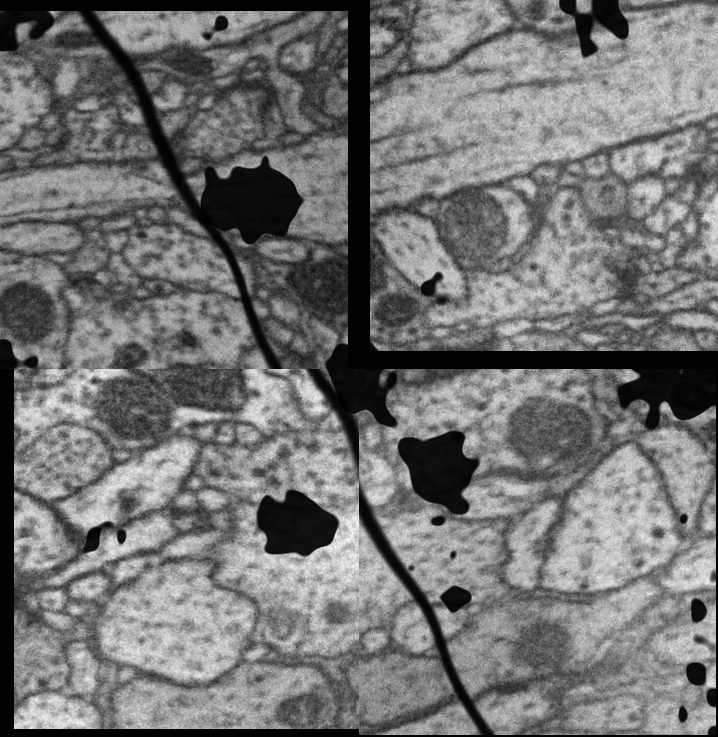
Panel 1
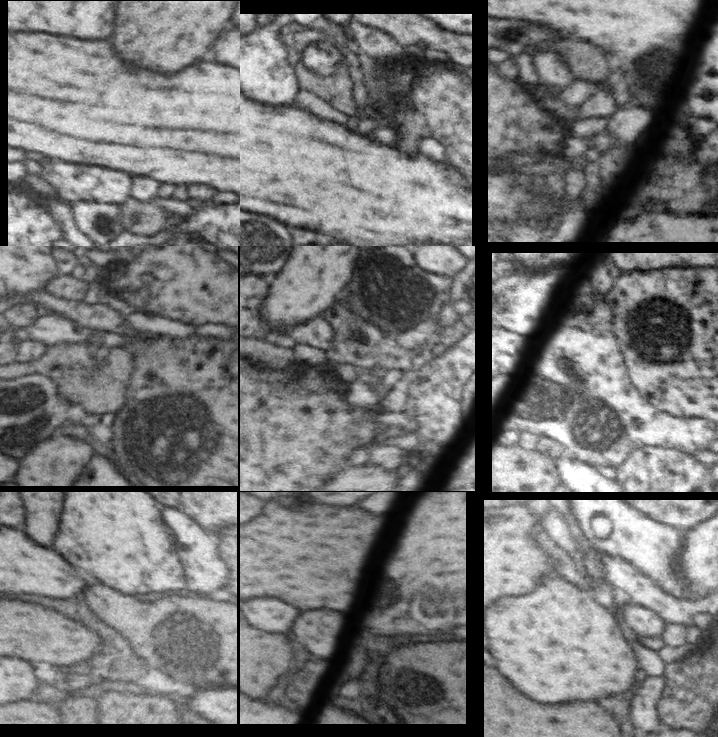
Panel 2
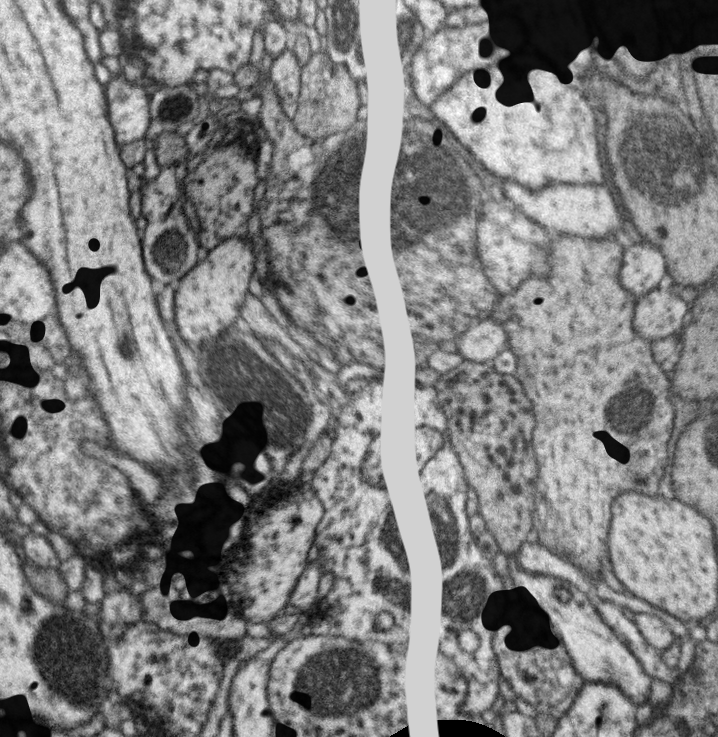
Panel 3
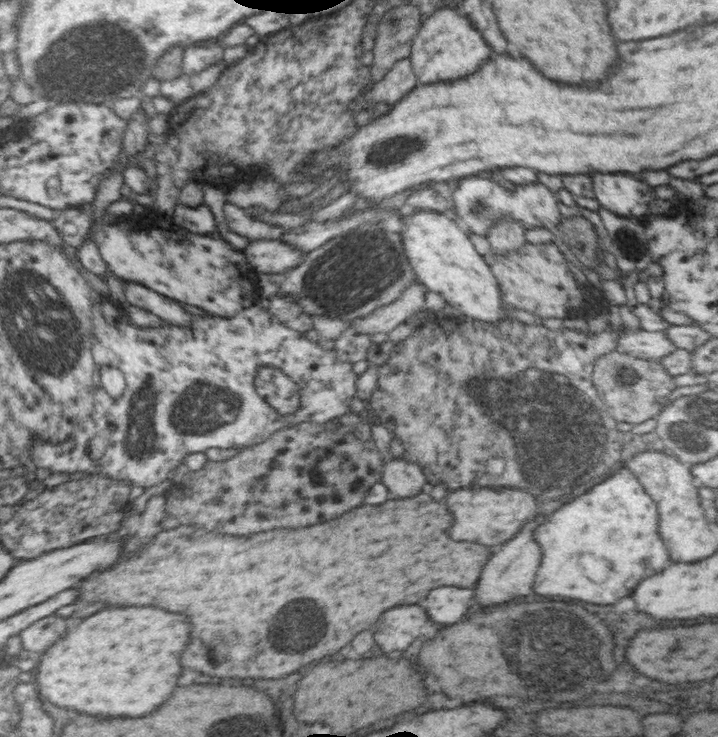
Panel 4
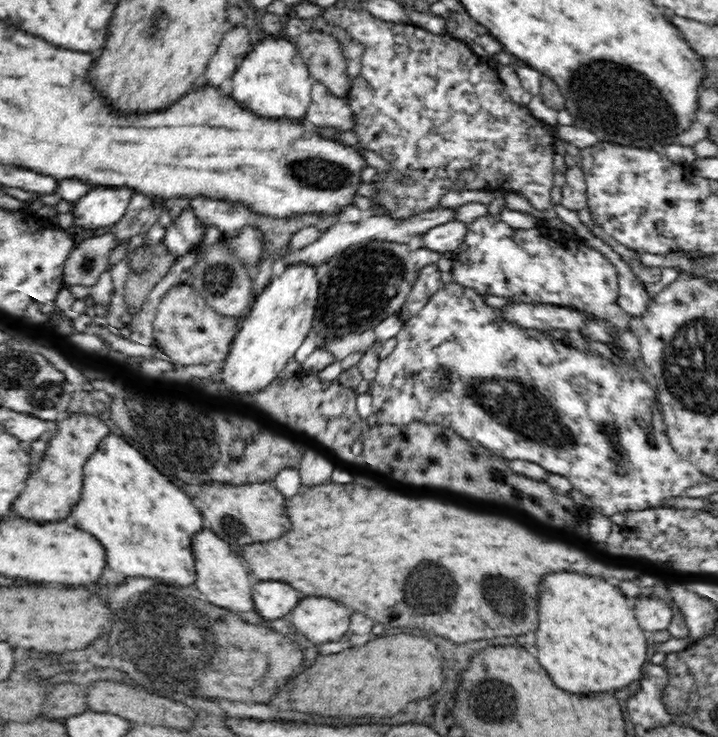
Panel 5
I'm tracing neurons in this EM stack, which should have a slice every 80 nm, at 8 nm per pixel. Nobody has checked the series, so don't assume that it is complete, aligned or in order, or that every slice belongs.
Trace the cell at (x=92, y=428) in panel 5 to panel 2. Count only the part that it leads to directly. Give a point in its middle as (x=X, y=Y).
(x=46, y=475)

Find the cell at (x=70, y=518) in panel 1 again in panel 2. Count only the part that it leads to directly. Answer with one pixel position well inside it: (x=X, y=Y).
(x=654, y=548)

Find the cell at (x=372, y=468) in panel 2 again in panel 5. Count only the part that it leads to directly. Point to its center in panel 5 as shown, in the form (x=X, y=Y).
(x=318, y=465)

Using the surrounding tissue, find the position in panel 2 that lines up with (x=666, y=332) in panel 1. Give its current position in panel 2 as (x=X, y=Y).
(x=66, y=344)

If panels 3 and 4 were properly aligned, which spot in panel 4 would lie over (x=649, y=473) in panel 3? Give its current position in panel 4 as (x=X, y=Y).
(x=218, y=661)

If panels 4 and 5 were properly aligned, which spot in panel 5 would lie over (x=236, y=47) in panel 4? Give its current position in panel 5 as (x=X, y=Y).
(x=491, y=63)

